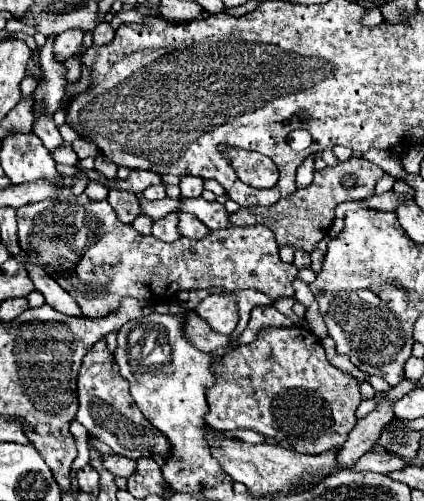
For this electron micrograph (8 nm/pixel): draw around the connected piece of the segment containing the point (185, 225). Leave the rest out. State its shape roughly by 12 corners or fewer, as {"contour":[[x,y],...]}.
{"contour":[[179,214],[179,232],[201,240],[209,230],[193,214]]}

